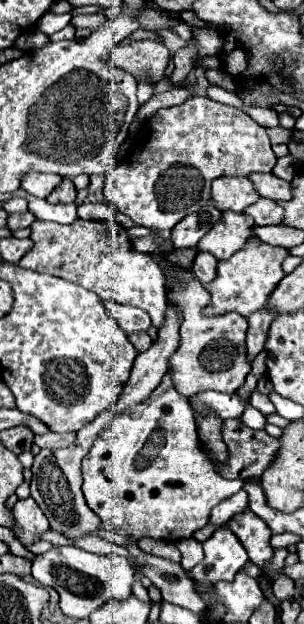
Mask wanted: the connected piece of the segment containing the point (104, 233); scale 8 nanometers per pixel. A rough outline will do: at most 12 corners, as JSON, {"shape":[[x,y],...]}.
{"shape":[[36,219],[22,269],[80,283],[128,335],[164,323],[164,275],[120,223]]}

